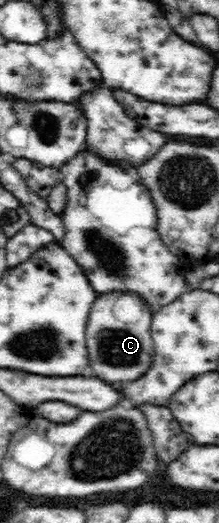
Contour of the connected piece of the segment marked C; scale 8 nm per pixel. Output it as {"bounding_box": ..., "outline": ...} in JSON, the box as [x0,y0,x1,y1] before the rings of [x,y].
{"bounding_box":[85,293,154,383],"outline":[[[105,293],[93,303],[85,329],[87,350],[90,349],[90,367],[108,383],[136,381],[147,372],[154,355],[151,335],[153,312],[144,298],[133,293]]]}

